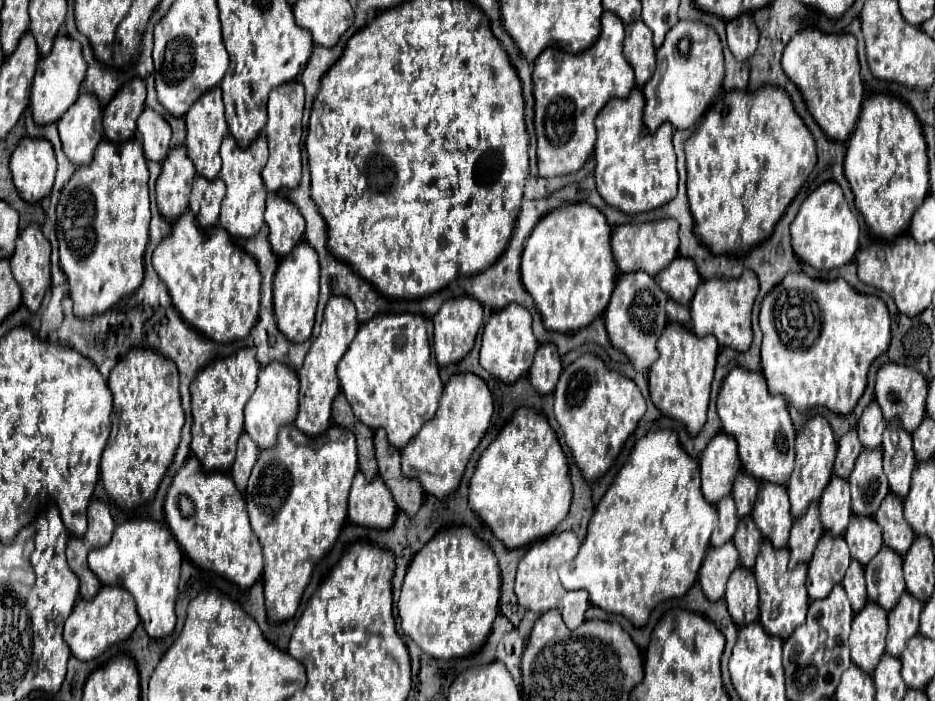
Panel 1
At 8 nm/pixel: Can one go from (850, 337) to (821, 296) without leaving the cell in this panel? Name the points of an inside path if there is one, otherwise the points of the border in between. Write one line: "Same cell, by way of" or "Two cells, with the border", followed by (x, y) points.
Same cell, by way of (843, 331)

